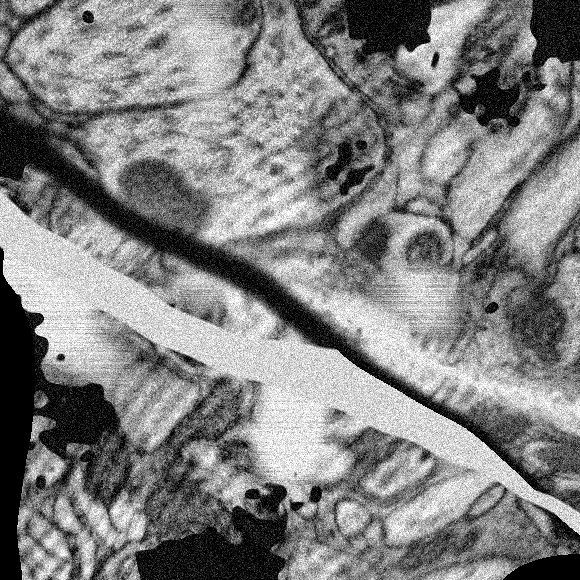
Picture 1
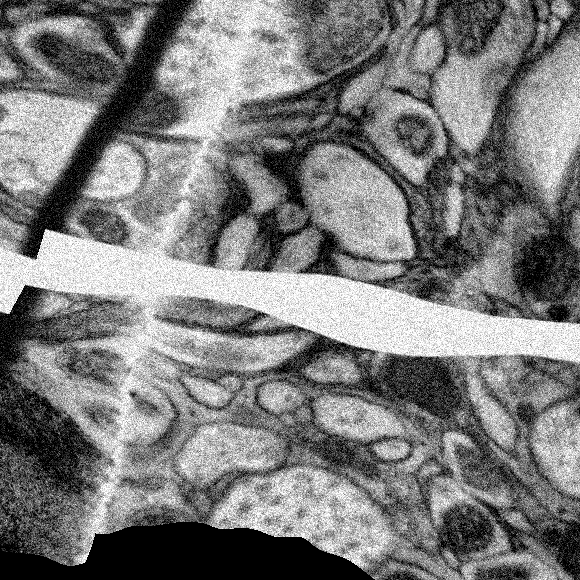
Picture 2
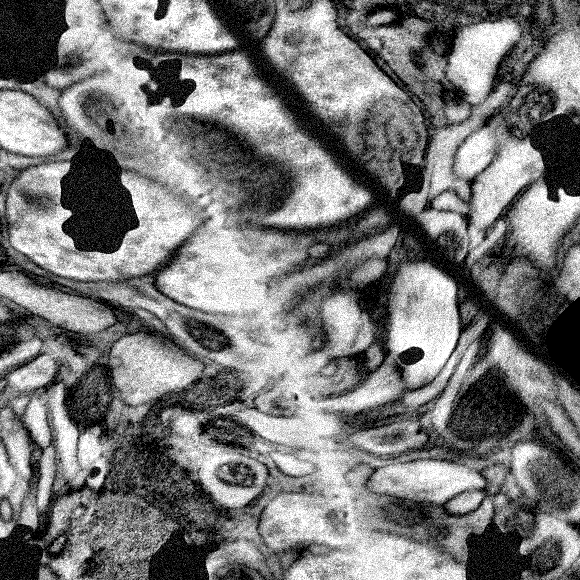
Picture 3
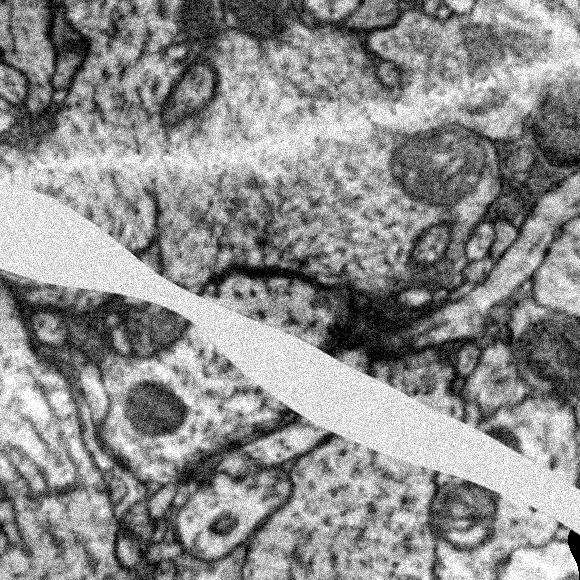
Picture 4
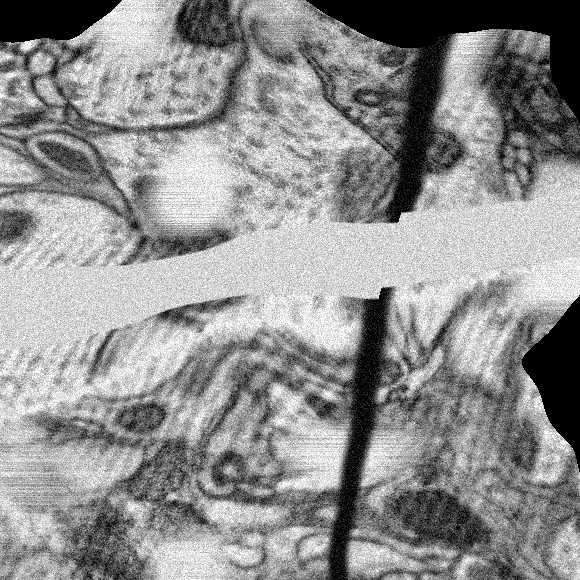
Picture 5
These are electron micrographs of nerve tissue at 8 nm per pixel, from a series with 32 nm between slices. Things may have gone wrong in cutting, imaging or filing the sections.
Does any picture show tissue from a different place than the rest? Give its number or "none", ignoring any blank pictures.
4

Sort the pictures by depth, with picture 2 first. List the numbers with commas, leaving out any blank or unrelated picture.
2, 1, 3, 5

